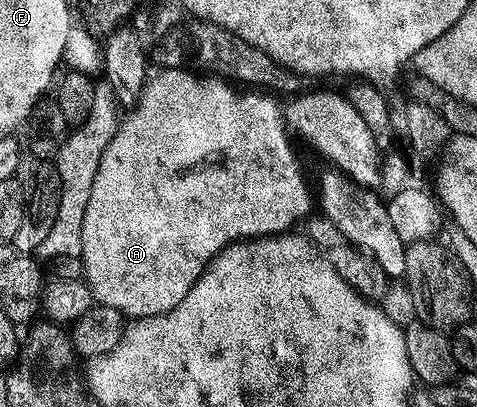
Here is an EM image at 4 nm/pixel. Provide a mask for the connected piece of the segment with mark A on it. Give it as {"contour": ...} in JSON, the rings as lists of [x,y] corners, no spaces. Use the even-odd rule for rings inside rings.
{"contour":[[[164,68],[159,71],[161,74],[156,74],[147,79],[144,84],[144,90],[140,94],[136,105],[127,111],[128,114],[123,115],[122,121],[116,127],[116,134],[110,140],[110,144],[106,148],[106,152],[102,156],[102,160],[98,164],[98,176],[94,176],[94,188],[90,188],[90,204],[86,204],[86,216],[83,220],[83,242],[80,245],[78,257],[84,261],[84,276],[83,281],[87,282],[92,290],[92,297],[101,306],[109,306],[123,314],[125,319],[135,320],[145,318],[154,314],[161,314],[167,310],[173,310],[178,303],[184,299],[186,292],[190,292],[193,284],[200,279],[200,274],[207,268],[209,262],[224,249],[225,246],[241,240],[251,240],[253,238],[263,238],[265,236],[275,236],[293,229],[295,222],[300,222],[312,210],[312,194],[308,191],[308,182],[304,179],[304,170],[300,167],[300,162],[296,159],[296,154],[292,151],[292,142],[288,139],[288,130],[284,127],[284,116],[280,112],[279,106],[266,94],[266,92],[256,92],[260,94],[243,94],[240,90],[235,90],[223,77],[215,76],[216,78],[203,78],[203,73],[193,72],[188,68]]]}

